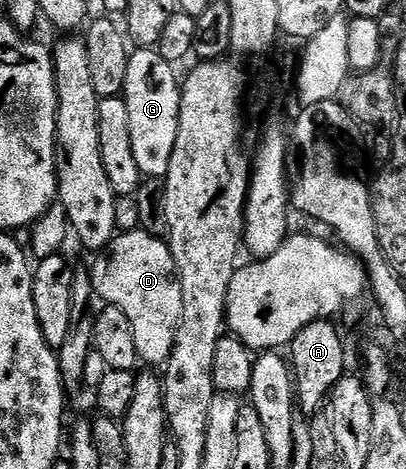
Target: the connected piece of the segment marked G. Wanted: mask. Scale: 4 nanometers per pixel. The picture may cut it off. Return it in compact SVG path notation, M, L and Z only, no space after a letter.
M136 49L129 54L122 97L130 112L130 146L134 149L134 161L138 161L141 176L163 180L168 174L170 157L174 157L174 141L178 141L181 86L177 68L163 60L156 49Z

